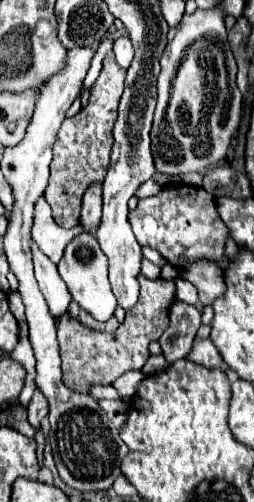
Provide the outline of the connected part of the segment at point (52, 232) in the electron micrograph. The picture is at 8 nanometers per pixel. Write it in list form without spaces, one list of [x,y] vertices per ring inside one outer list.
[[[40,197],[34,205],[34,225],[32,225],[32,239],[38,243],[44,255],[48,255],[54,263],[60,261],[64,247],[82,233],[82,225],[72,229],[62,229],[52,221],[50,207],[44,197]]]

